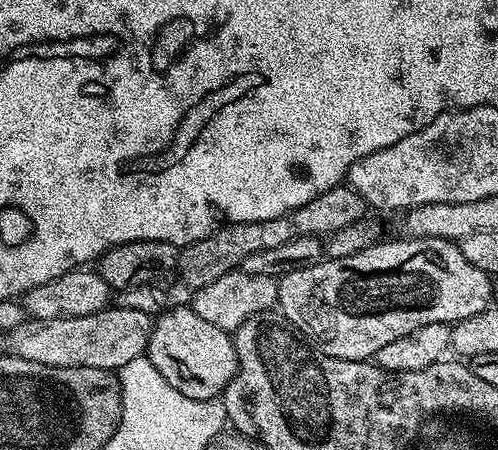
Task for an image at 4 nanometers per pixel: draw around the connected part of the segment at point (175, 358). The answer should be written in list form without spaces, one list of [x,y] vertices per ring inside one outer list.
[[[189,308],[166,311],[154,319],[145,341],[145,357],[161,378],[184,398],[211,400],[235,375],[235,346],[228,331],[201,320]]]

